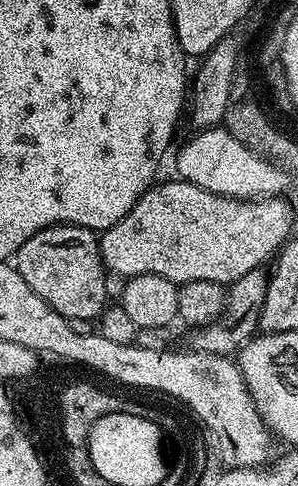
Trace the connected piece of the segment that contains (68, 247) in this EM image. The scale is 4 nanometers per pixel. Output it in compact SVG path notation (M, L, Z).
M54 224L52 228L33 234L18 250L17 267L32 290L68 320L85 318L98 321L109 304L109 273L99 249L99 236L89 228Z

